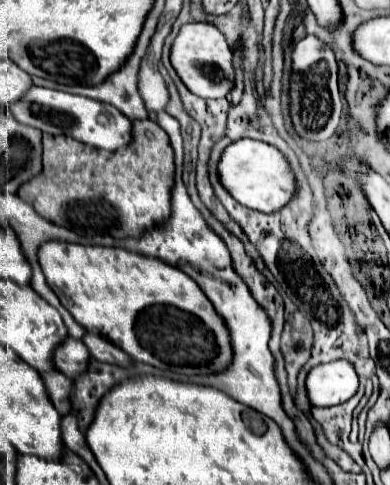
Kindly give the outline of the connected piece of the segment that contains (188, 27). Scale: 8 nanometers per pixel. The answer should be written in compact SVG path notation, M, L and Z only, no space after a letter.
M209 22L185 24L173 44L171 64L185 82L185 86L203 98L225 98L235 86L235 58L225 36Z

